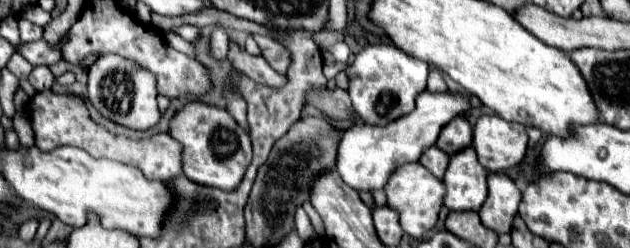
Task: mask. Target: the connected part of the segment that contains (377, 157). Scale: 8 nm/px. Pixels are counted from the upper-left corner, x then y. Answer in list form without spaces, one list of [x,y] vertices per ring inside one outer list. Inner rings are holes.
[[[451,89],[445,93],[423,91],[417,97],[417,107],[409,115],[403,115],[401,119],[397,119],[395,123],[389,123],[385,127],[369,125],[369,123],[353,125],[351,129],[343,133],[339,149],[337,149],[337,171],[341,179],[357,191],[383,189],[391,171],[397,165],[419,161],[423,151],[435,145],[441,129],[457,115],[467,115],[469,109],[471,109],[469,95],[463,95]]]

